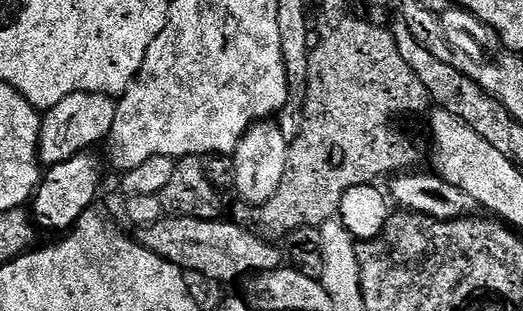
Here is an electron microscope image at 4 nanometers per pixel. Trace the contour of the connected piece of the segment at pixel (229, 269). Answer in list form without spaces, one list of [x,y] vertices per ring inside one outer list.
[[[168,216],[149,228],[139,229],[138,239],[146,250],[158,254],[158,258],[178,266],[185,273],[197,272],[208,280],[236,280],[239,276],[281,267],[282,252],[276,249],[279,247],[273,241],[264,240],[235,222],[227,224],[226,220]]]

